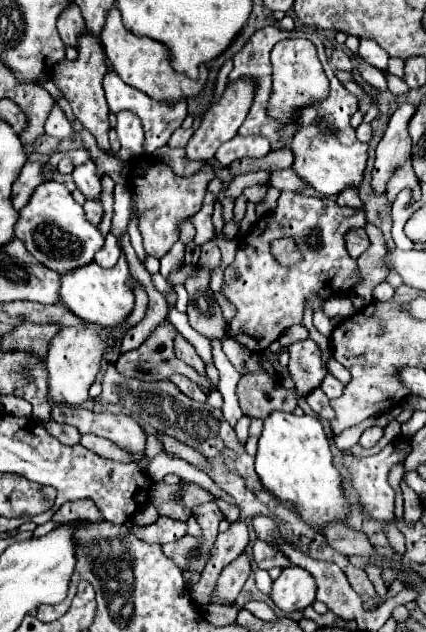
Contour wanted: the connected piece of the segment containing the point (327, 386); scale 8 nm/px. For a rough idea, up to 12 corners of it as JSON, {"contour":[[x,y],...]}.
{"contour":[[327,374],[321,382],[321,390],[329,396],[341,396],[343,384]]}

